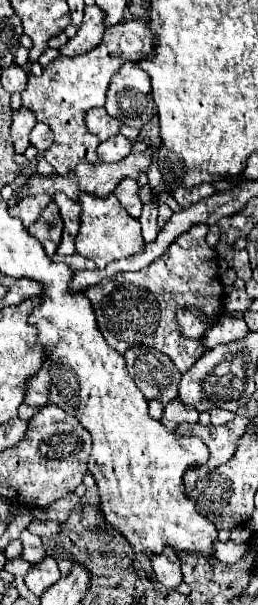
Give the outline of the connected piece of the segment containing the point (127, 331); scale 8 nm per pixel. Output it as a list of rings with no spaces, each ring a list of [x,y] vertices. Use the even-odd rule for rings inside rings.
[[[206,223],[194,225],[186,233],[178,235],[164,255],[148,267],[134,273],[118,273],[112,279],[104,279],[84,291],[96,311],[98,325],[104,325],[104,339],[110,347],[124,353],[126,349],[144,345],[146,339],[152,339],[152,347],[166,353],[180,373],[186,373],[198,361],[198,357],[206,351],[202,339],[184,339],[174,317],[178,309],[194,305],[200,307],[206,321],[212,323],[222,311],[224,287],[218,277],[218,255],[206,243],[206,233]],[[196,291],[200,291],[200,295]]]

